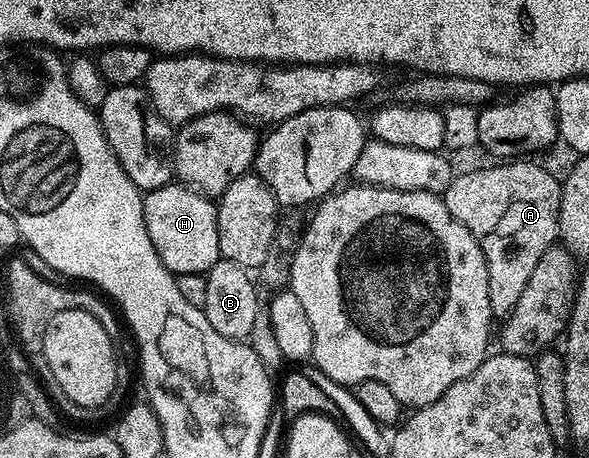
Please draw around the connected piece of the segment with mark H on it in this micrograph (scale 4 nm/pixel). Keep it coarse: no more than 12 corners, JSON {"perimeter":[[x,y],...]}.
{"perimeter":[[178,181],[145,192],[144,225],[169,271],[220,258],[218,209]]}

